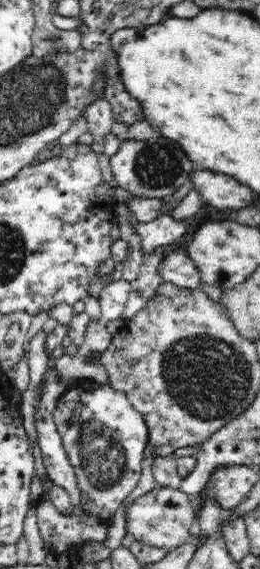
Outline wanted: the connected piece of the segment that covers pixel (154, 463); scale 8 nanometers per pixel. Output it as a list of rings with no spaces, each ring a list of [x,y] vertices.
[[[202,443],[186,445],[186,447],[174,448],[172,453],[164,456],[155,456],[151,461],[151,472],[157,487],[168,486],[178,488],[181,481],[177,470],[178,458],[189,456],[196,458]]]

